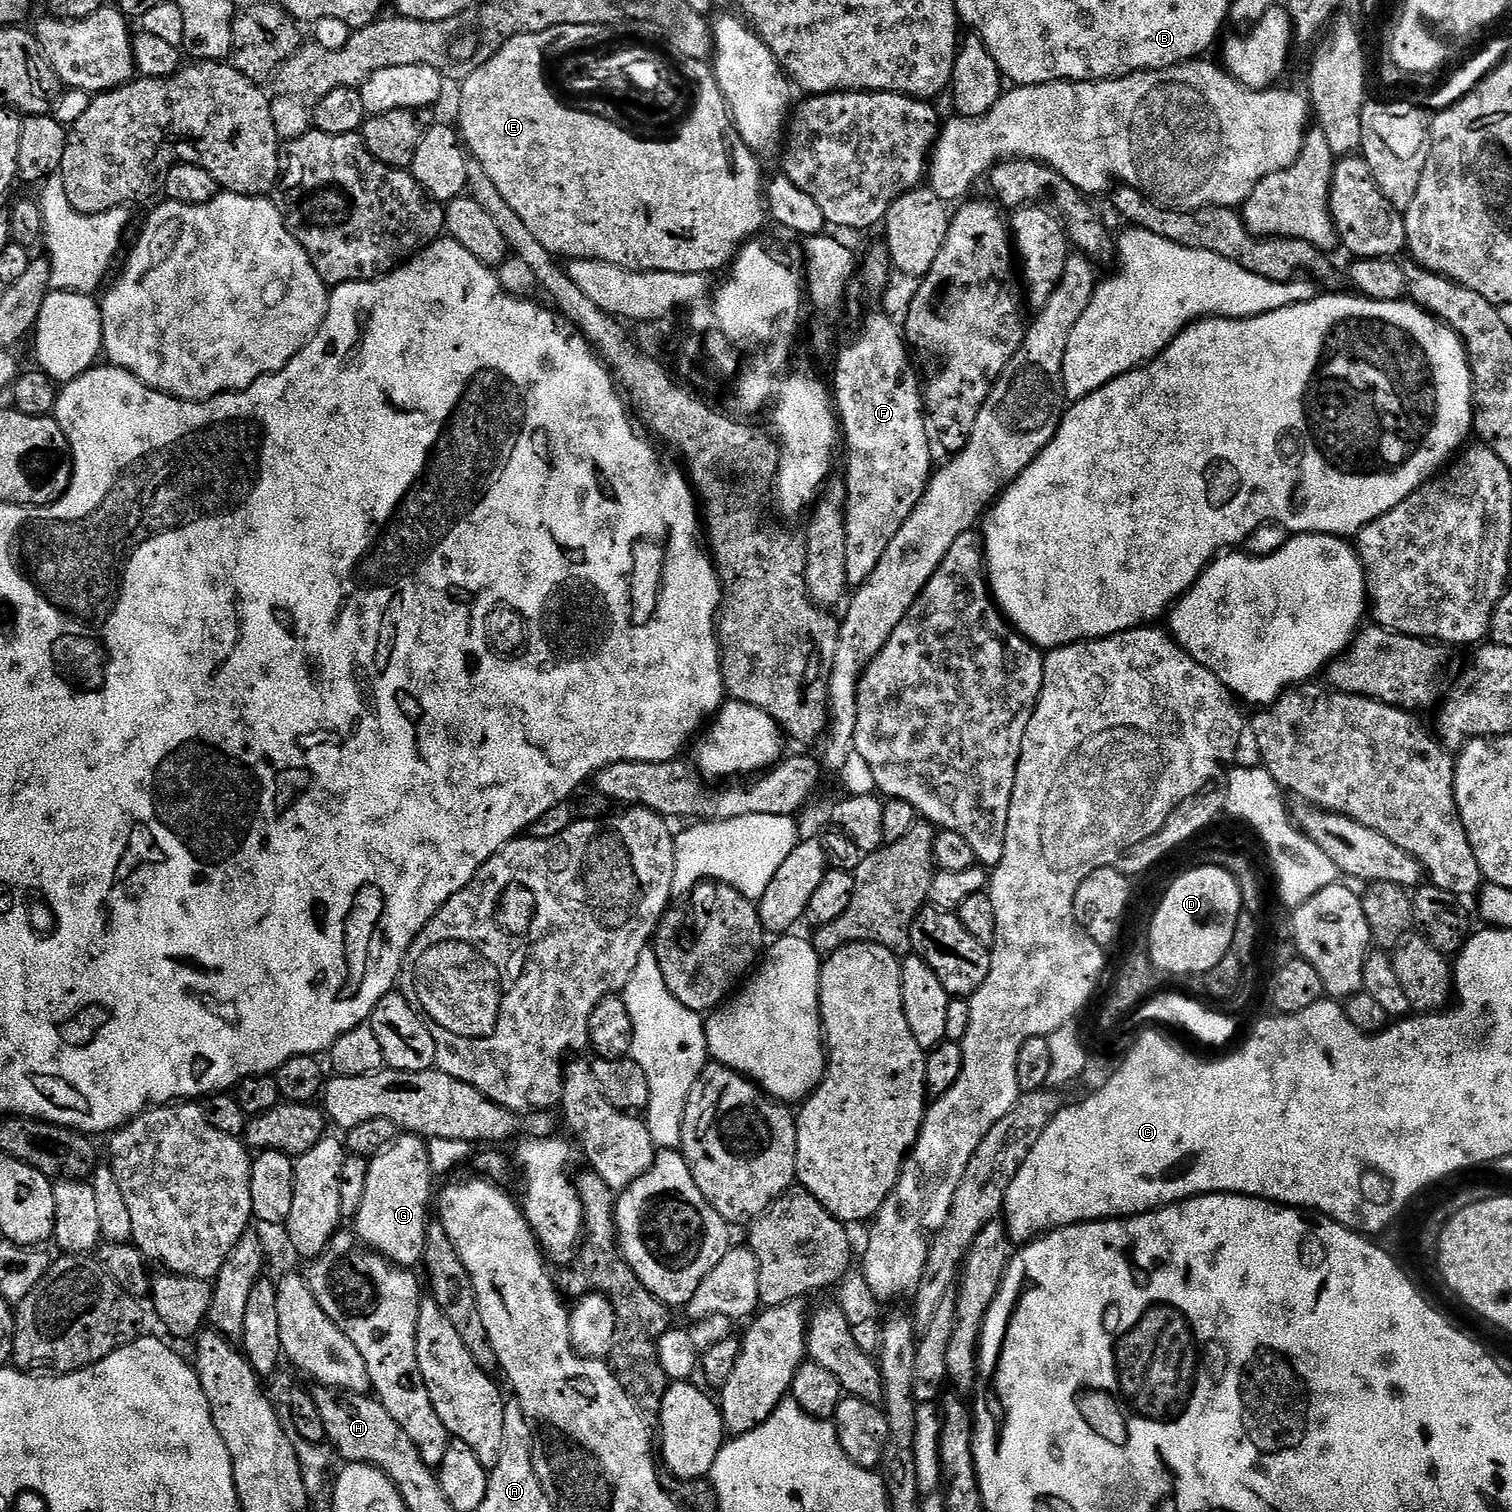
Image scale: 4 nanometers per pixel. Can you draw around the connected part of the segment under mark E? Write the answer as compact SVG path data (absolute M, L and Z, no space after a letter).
M554 26L545 32L518 34L506 41L498 50L498 54L490 58L490 62L478 66L478 70L463 77L458 128L467 151L474 157L475 163L480 164L482 170L486 170L486 174L490 174L490 182L494 182L494 186L498 186L498 190L502 193L502 198L510 202L510 210L514 210L514 214L518 214L518 218L526 222L534 238L538 238L538 242L542 242L542 246L546 246L546 250L550 250L557 258L585 260L594 257L596 260L627 264L633 268L649 268L678 274L691 272L713 274L712 272L718 271L719 268L727 269L736 259L736 253L761 231L759 228L763 226L764 219L766 221L769 219L770 213L766 203L766 176L764 178L764 172L760 169L761 157L757 156L752 147L740 137L736 123L732 120L732 112L728 108L728 100L722 94L719 82L716 81L713 65L702 60L687 61L689 78L700 83L696 88L696 105L693 106L688 120L672 112L668 117L657 118L656 132L652 128L643 132L632 117L636 112L636 104L628 93L628 76L636 88L654 87L660 80L659 58L652 56L650 49L644 48L640 52L640 65L628 72L628 48L622 41L614 41L612 48L608 44L596 48L596 44L604 40L603 34L600 33L603 31L588 26L583 31L573 32L576 33L571 36L569 26Z

